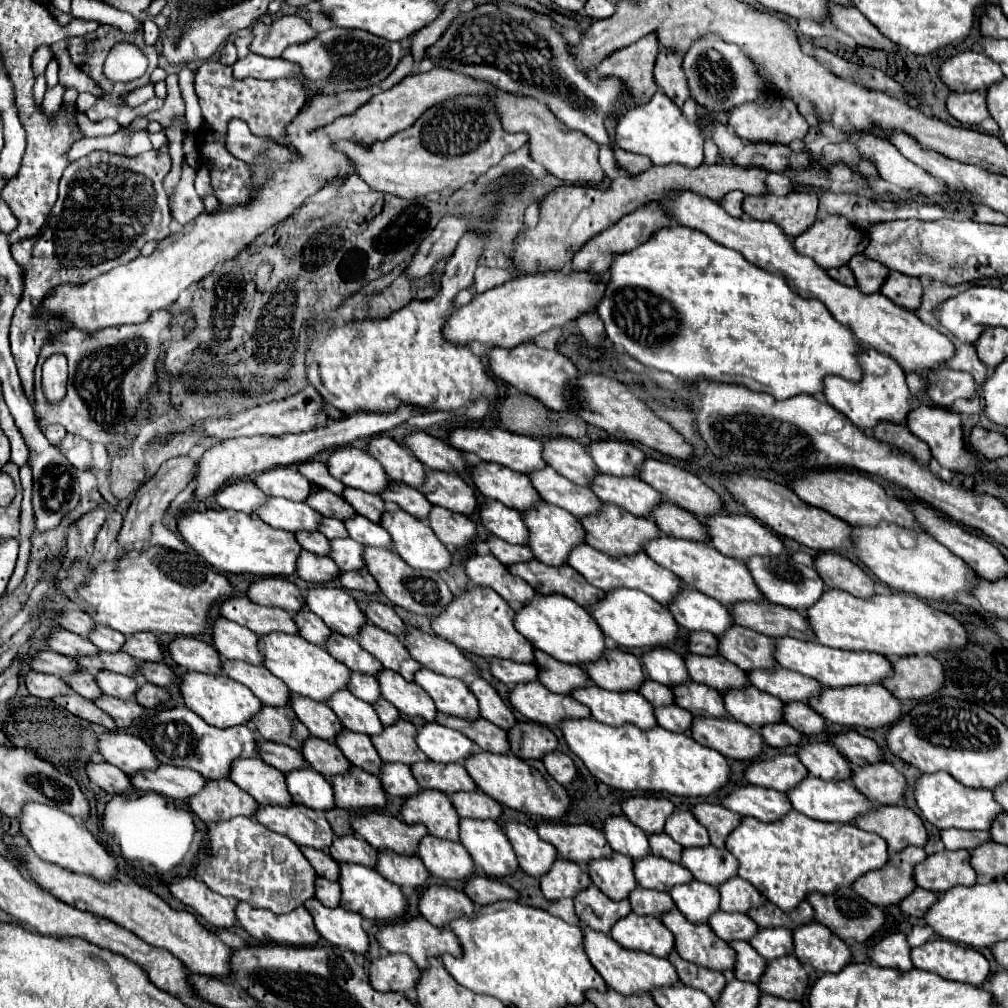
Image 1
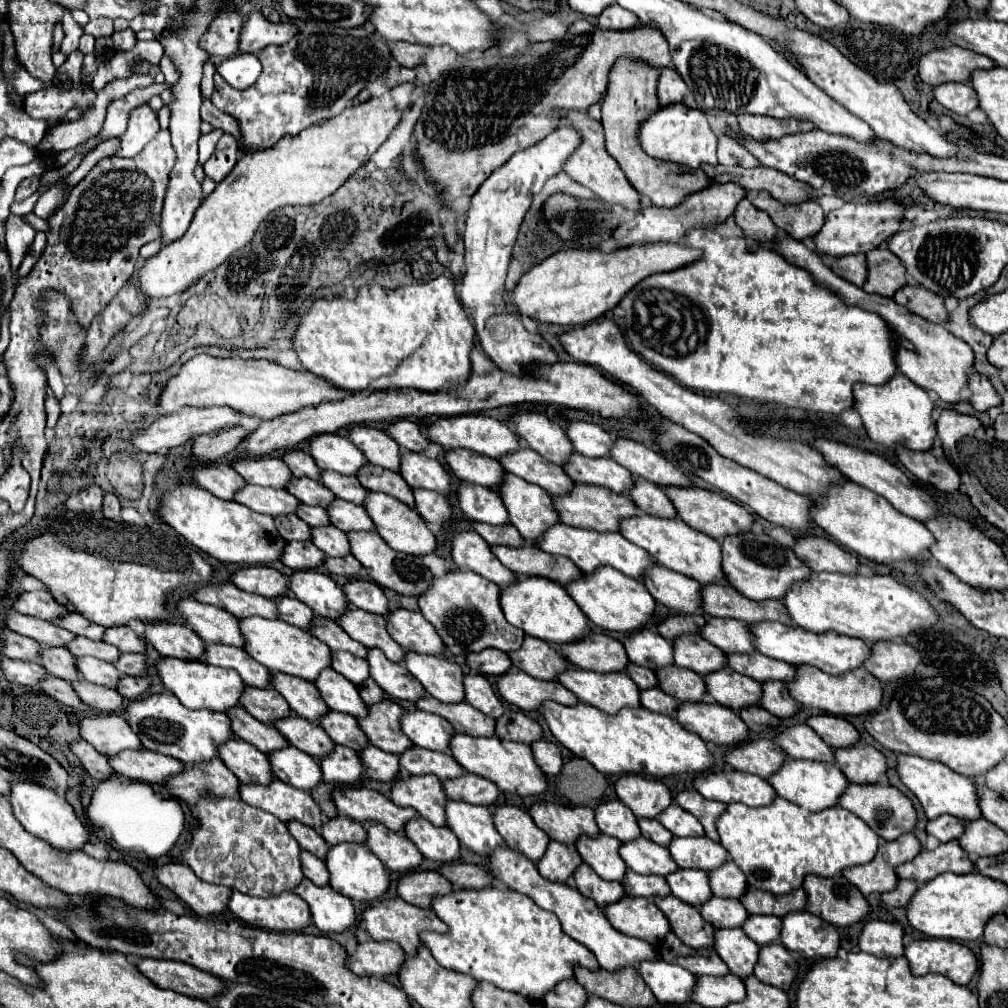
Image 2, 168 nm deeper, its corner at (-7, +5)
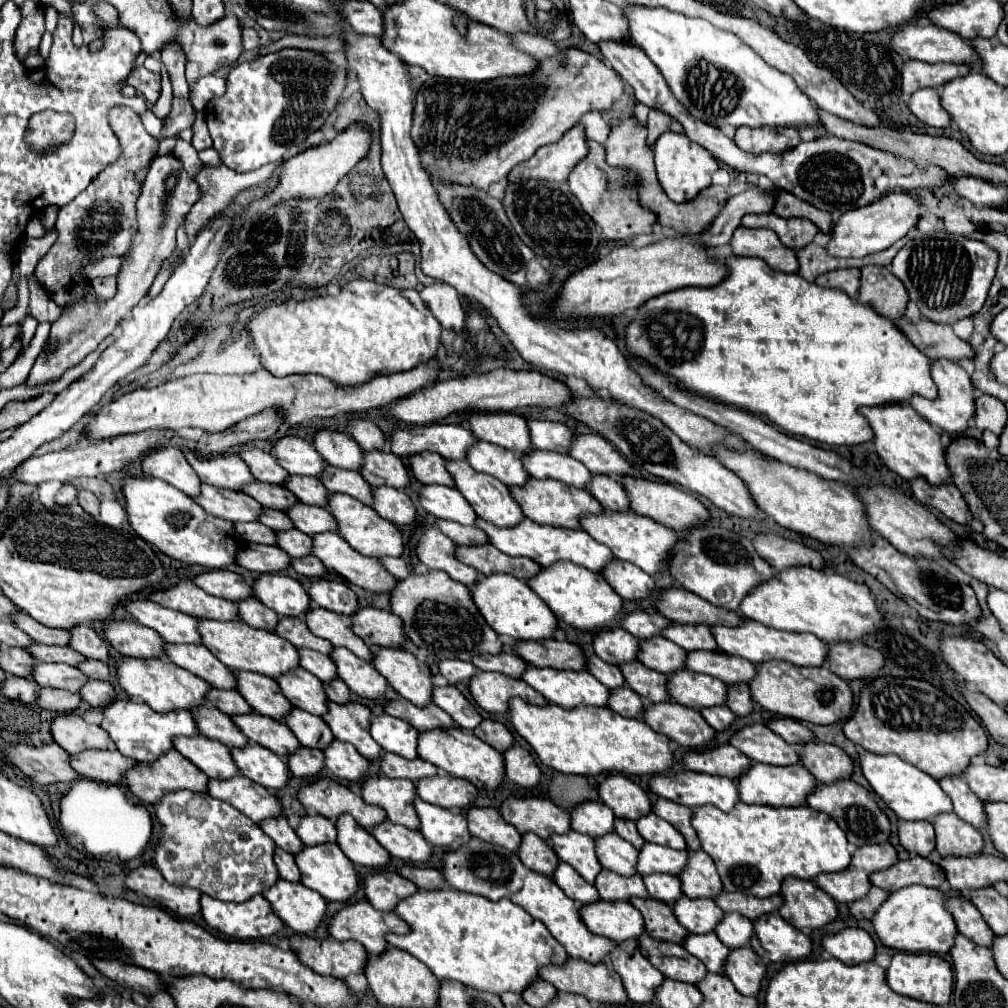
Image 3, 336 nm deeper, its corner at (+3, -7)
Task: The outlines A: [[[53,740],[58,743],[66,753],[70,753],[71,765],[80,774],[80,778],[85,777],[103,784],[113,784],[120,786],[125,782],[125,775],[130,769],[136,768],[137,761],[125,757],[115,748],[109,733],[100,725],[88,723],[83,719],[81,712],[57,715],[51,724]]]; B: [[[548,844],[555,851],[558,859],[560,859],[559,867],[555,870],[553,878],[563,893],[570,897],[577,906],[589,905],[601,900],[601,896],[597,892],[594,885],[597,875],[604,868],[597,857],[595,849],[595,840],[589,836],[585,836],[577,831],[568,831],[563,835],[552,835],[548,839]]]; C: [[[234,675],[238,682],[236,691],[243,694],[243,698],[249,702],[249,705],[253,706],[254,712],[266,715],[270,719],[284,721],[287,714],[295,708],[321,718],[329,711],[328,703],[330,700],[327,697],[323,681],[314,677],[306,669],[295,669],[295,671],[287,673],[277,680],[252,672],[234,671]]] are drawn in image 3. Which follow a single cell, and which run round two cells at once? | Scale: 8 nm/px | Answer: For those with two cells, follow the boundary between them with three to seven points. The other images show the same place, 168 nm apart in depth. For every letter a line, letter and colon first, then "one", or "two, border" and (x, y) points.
A: two, border (114, 747), (107, 749), (90, 748), (72, 755)
B: two, border (560, 862), (566, 862), (586, 882), (593, 884)
C: two, border (276, 680), (282, 694), (295, 707)

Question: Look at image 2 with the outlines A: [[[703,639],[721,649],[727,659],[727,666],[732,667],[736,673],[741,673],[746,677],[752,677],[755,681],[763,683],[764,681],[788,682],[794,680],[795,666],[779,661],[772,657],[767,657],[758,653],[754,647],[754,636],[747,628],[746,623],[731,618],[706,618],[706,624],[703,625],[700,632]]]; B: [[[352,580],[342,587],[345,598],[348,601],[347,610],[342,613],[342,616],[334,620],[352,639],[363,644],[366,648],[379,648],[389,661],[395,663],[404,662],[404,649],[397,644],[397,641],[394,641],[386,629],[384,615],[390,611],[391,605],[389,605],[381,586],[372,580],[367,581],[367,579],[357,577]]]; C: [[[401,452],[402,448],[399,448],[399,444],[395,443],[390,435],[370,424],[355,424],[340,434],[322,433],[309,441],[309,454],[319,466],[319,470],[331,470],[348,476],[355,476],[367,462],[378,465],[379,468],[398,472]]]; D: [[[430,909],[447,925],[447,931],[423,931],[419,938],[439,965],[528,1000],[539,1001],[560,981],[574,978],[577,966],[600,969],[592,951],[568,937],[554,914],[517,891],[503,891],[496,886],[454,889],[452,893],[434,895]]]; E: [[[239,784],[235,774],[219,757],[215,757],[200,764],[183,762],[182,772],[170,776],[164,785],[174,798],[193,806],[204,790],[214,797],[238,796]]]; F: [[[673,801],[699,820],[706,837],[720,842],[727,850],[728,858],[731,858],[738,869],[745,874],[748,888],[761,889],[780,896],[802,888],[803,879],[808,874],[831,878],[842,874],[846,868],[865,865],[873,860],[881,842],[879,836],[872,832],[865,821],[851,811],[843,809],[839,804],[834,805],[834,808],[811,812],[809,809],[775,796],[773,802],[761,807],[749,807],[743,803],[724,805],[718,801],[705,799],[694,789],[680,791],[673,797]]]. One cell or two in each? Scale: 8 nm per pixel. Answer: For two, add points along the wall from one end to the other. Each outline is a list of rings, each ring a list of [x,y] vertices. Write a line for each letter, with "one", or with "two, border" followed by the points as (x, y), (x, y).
A: two, border (756, 650), (740, 652), (724, 653)
B: two, border (348, 604), (350, 603), (355, 607), (383, 616)
C: two, border (345, 433), (356, 447), (368, 461)
D: one
E: one
F: two, border (726, 805), (724, 811), (715, 820), (716, 831), (720, 841)

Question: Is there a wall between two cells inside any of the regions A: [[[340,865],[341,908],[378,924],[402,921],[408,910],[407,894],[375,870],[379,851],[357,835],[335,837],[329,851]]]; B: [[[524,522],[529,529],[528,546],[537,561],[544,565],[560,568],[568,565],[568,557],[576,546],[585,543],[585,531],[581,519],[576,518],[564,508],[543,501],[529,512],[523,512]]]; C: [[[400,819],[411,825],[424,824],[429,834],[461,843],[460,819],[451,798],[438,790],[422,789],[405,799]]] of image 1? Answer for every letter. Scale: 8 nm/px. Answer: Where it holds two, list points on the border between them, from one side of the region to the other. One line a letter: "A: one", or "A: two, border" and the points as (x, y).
A: two, border (340, 865), (344, 862), (360, 863), (374, 869)
B: one
C: one

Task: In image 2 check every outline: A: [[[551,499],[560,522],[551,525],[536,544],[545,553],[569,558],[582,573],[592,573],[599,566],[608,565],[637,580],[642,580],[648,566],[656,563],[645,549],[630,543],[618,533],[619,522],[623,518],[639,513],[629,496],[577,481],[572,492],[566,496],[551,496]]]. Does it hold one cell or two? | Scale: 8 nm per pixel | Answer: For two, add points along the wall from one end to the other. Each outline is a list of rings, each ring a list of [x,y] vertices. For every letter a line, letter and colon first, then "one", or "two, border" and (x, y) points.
A: two, border (560, 522), (580, 528), (592, 528), (601, 532), (617, 532)

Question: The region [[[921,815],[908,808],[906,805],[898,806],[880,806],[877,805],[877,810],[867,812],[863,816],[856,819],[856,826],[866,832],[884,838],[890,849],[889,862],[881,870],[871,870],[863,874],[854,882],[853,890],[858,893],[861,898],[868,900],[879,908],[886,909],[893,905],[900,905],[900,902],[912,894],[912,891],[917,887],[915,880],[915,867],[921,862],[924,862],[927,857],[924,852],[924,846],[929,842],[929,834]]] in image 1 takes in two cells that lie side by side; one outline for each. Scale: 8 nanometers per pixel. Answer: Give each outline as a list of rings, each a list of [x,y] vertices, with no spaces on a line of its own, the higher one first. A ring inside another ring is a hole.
[[[906,805],[880,806],[856,819],[856,826],[866,832],[884,838],[890,852],[900,853],[908,846],[924,848],[929,842],[929,834],[921,815]]]
[[[908,846],[900,853],[890,852],[889,862],[884,868],[863,874],[851,887],[861,898],[879,908],[900,905],[917,887],[915,867],[926,857],[924,848],[916,846]]]

